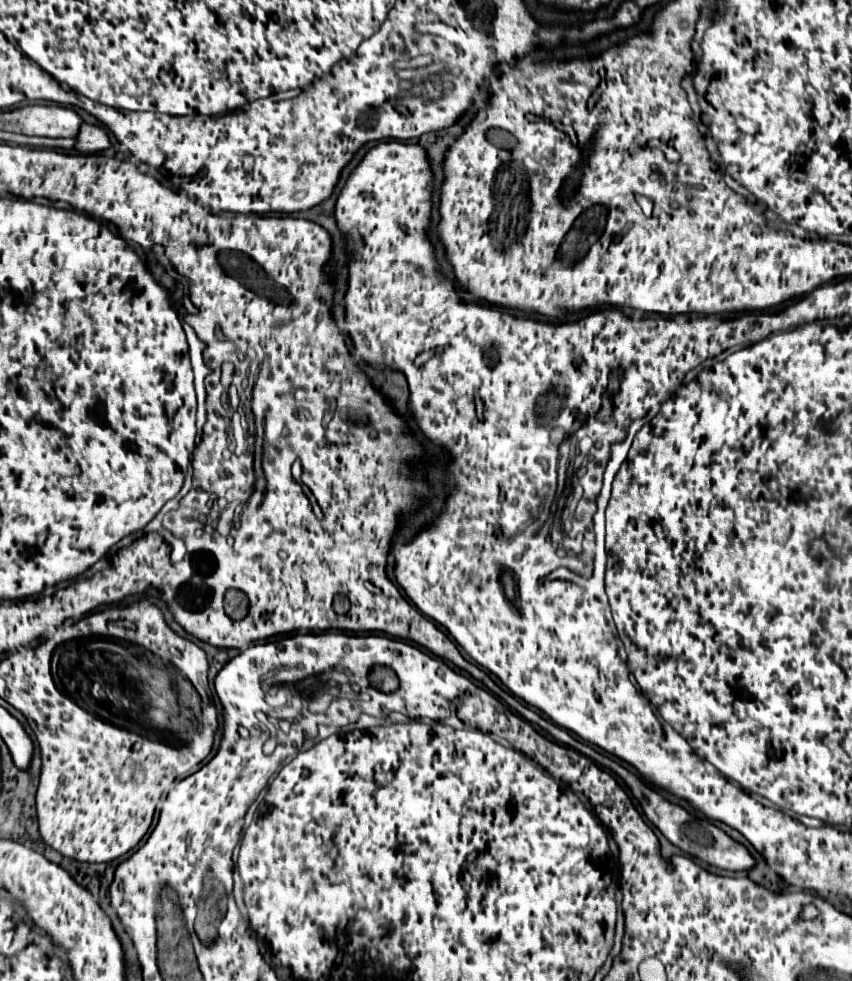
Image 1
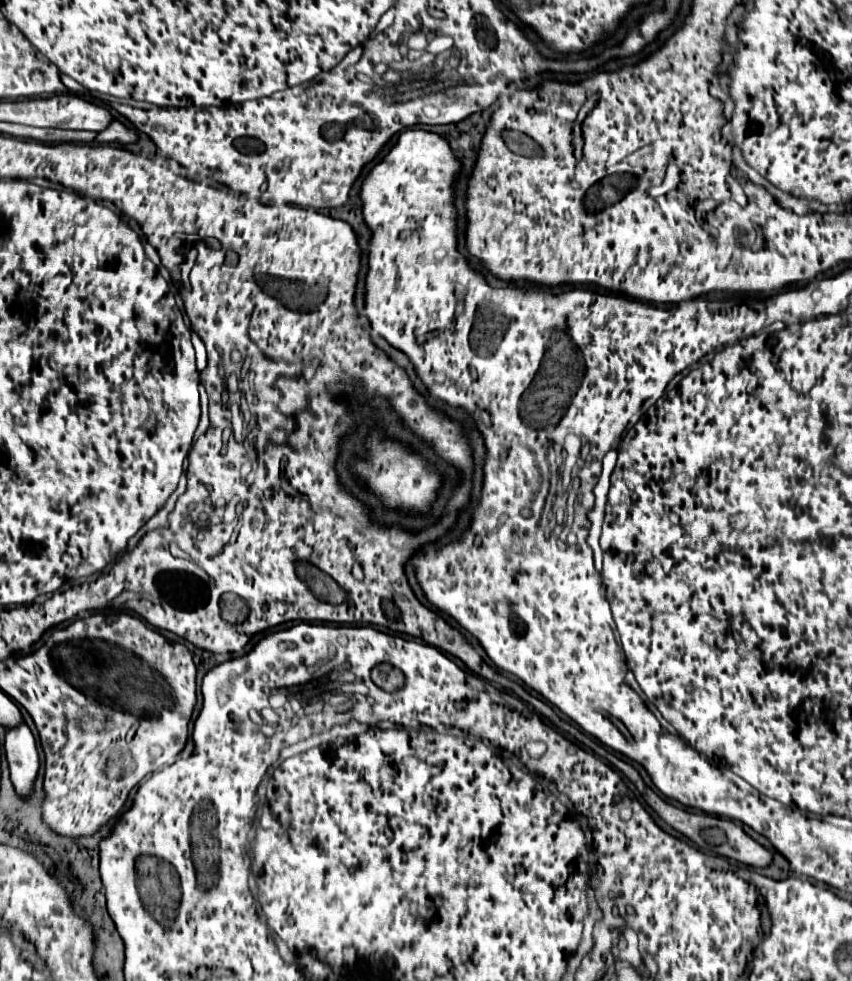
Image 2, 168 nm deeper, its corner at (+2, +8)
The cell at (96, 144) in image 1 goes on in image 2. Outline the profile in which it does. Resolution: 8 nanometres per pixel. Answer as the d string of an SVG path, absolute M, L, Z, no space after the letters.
M114 121L114 123L110 123L108 129L98 133L96 141L98 143L122 143L122 145L128 145L128 143L138 141L138 133L134 129L128 129L124 123Z

